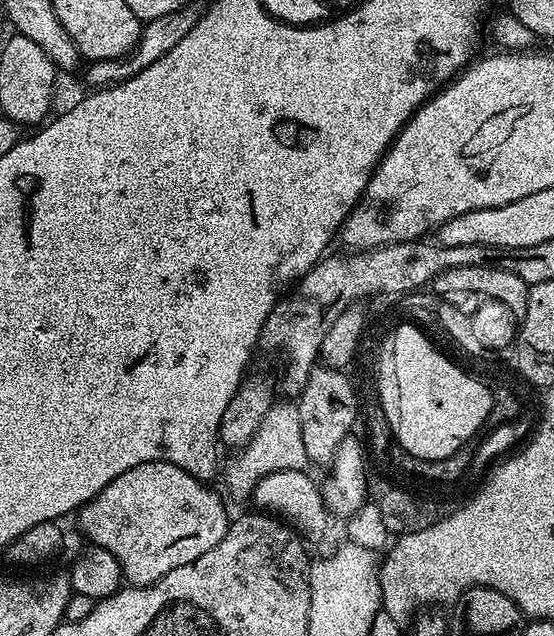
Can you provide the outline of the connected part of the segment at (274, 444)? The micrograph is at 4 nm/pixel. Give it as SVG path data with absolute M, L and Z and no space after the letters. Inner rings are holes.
M291 402L289 404L276 403L263 418L259 431L248 445L242 451L228 456L229 458L226 464L224 461L221 470L221 480L224 480L228 492L226 495L231 500L233 498L248 501L252 497L258 481L268 475L273 475L278 470L304 471L310 461L303 443L297 406Z

